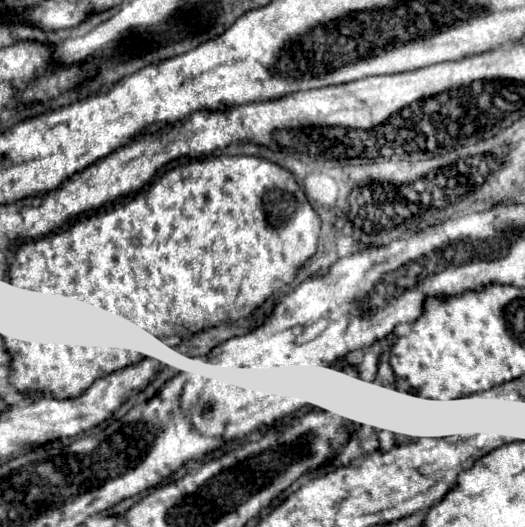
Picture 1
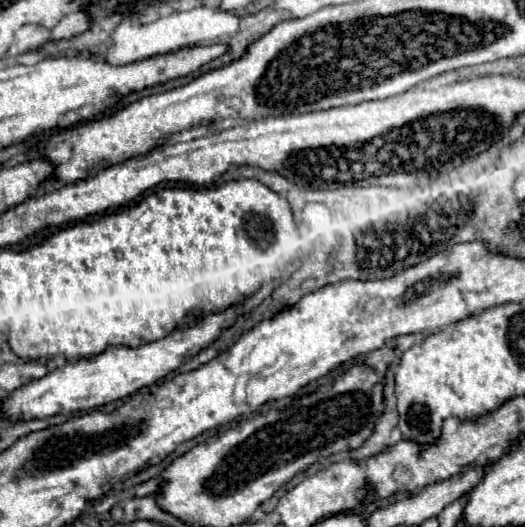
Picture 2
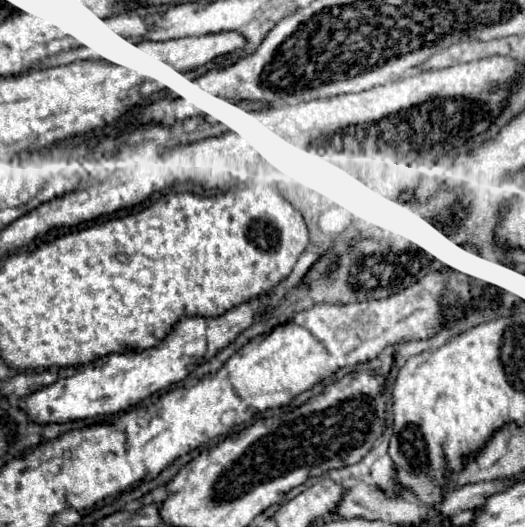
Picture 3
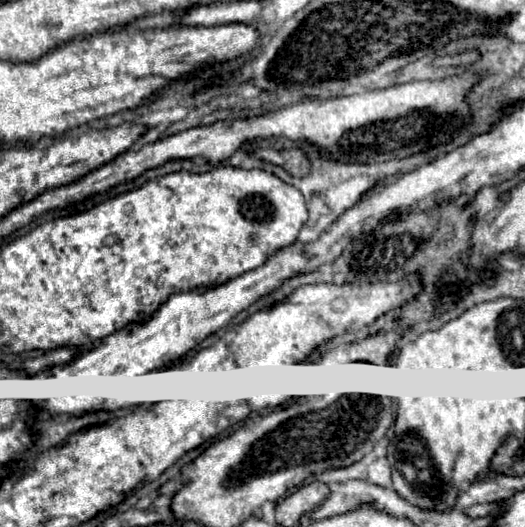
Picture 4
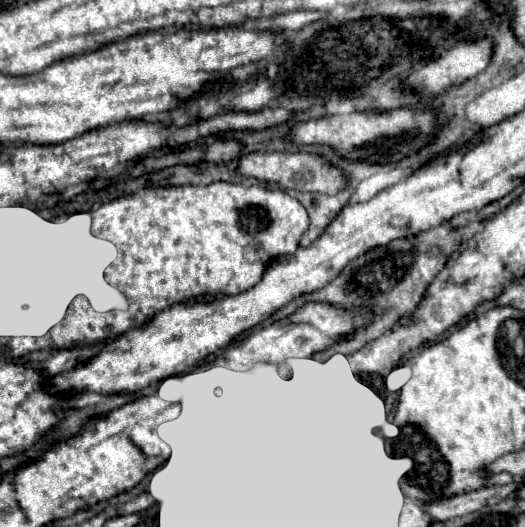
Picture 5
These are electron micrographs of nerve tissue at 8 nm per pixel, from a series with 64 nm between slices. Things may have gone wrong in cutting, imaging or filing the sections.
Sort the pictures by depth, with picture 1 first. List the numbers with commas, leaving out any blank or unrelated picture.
1, 2, 3, 4, 5

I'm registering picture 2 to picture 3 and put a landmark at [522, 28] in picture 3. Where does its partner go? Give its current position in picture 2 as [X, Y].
[514, 48]

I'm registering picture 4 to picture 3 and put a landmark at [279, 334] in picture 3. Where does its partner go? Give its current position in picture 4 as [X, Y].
[277, 307]

